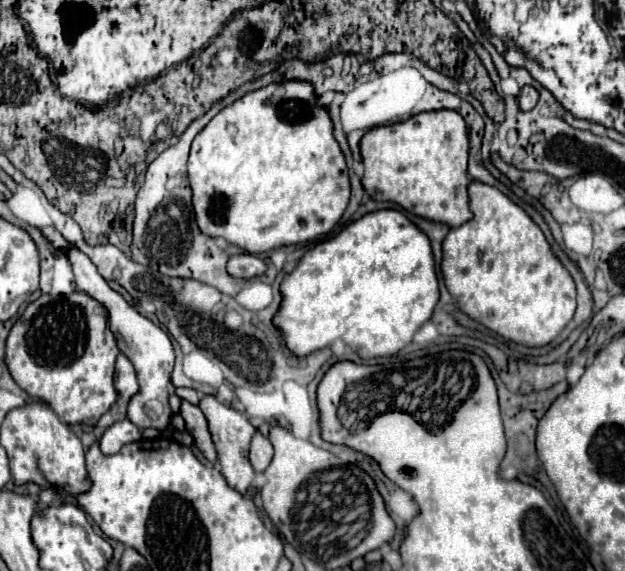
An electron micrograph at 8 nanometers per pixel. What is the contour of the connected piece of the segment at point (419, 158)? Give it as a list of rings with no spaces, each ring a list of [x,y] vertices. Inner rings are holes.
[[[424,111],[408,121],[370,129],[360,141],[360,153],[366,167],[362,185],[376,201],[392,201],[402,209],[460,227],[472,217],[468,207],[468,157],[470,125],[458,111]]]

